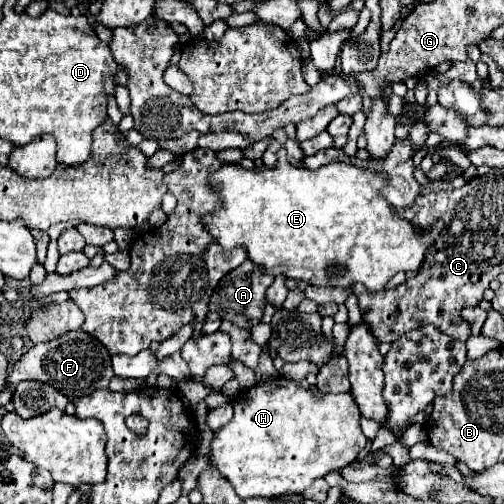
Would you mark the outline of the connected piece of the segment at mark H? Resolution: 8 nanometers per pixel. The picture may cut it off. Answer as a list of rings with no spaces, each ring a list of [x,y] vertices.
[[[276,377],[246,389],[234,399],[232,405],[232,421],[214,433],[210,443],[210,465],[214,465],[214,469],[218,469],[222,477],[232,483],[240,499],[276,499],[290,493],[302,493],[314,483],[314,479],[324,477],[328,471],[340,471],[348,467],[368,443],[358,423],[360,409],[352,393],[320,393],[300,387],[296,381]]]

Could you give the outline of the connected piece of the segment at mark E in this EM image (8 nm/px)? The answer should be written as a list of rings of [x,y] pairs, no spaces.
[[[280,161],[274,169],[266,169],[266,167],[260,167],[260,169],[244,169],[240,165],[222,165],[218,171],[214,171],[208,179],[208,185],[212,191],[218,191],[220,199],[222,199],[222,205],[218,209],[214,209],[210,215],[202,217],[202,225],[208,227],[210,235],[224,247],[224,249],[234,249],[234,247],[242,247],[248,255],[248,259],[252,263],[256,263],[262,273],[272,273],[272,275],[284,275],[286,279],[296,279],[296,281],[306,281],[310,285],[318,285],[318,287],[350,287],[352,283],[362,283],[368,291],[380,291],[384,289],[384,285],[396,275],[396,273],[406,273],[406,271],[418,271],[422,261],[424,261],[424,255],[430,247],[430,243],[436,239],[438,235],[438,229],[442,227],[442,221],[438,221],[434,225],[432,231],[428,233],[420,233],[414,225],[406,223],[406,219],[400,219],[392,213],[392,207],[388,201],[384,201],[380,197],[380,189],[384,187],[386,179],[382,179],[382,175],[376,175],[376,173],[368,173],[364,169],[358,169],[350,163],[330,163],[326,167],[320,167],[316,171],[310,171],[310,169],[304,169],[304,167],[294,167],[290,165],[288,161]]]

